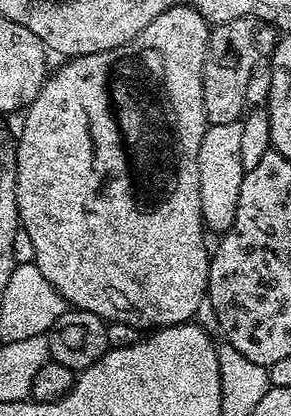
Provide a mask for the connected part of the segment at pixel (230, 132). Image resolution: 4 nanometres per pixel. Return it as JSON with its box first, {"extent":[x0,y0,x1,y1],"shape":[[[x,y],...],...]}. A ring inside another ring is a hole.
{"extent":[198,122,243,233],"shape":[[[241,122],[230,124],[209,124],[200,141],[198,168],[200,169],[200,205],[202,222],[211,232],[225,233],[236,217],[240,201],[240,185],[243,170],[240,153]]]}

